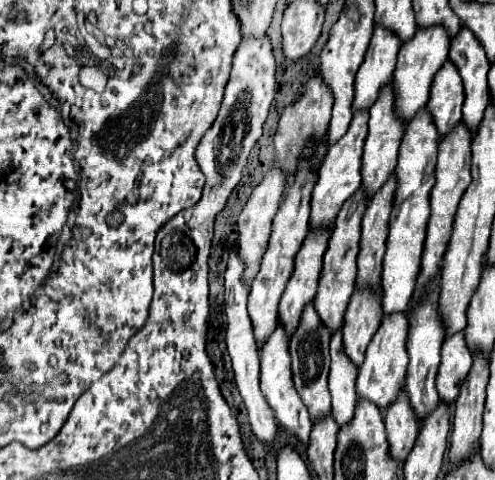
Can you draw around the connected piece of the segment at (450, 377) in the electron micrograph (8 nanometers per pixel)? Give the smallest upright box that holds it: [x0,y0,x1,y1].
[436,333,472,405]

